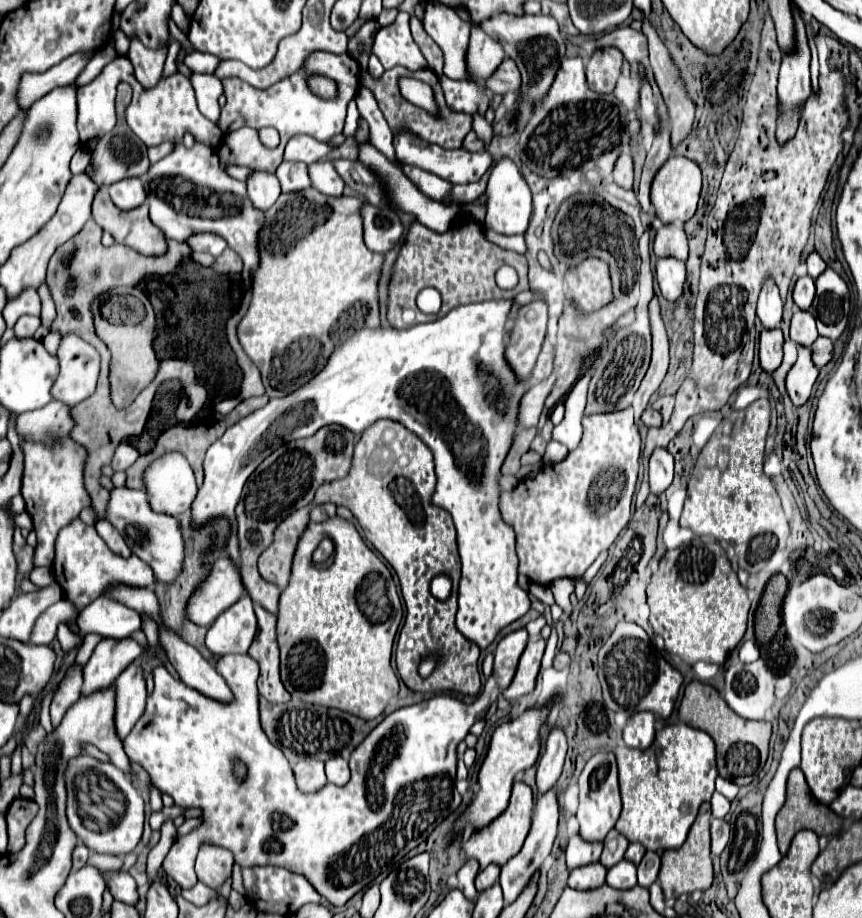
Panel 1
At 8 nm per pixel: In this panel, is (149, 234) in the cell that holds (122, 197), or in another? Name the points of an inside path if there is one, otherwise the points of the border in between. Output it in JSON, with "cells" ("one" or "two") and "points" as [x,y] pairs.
{"cells":"two","points":[[108,188],[111,201],[113,201],[113,203],[123,211],[130,211],[131,209],[136,209],[137,207],[146,204]]}

